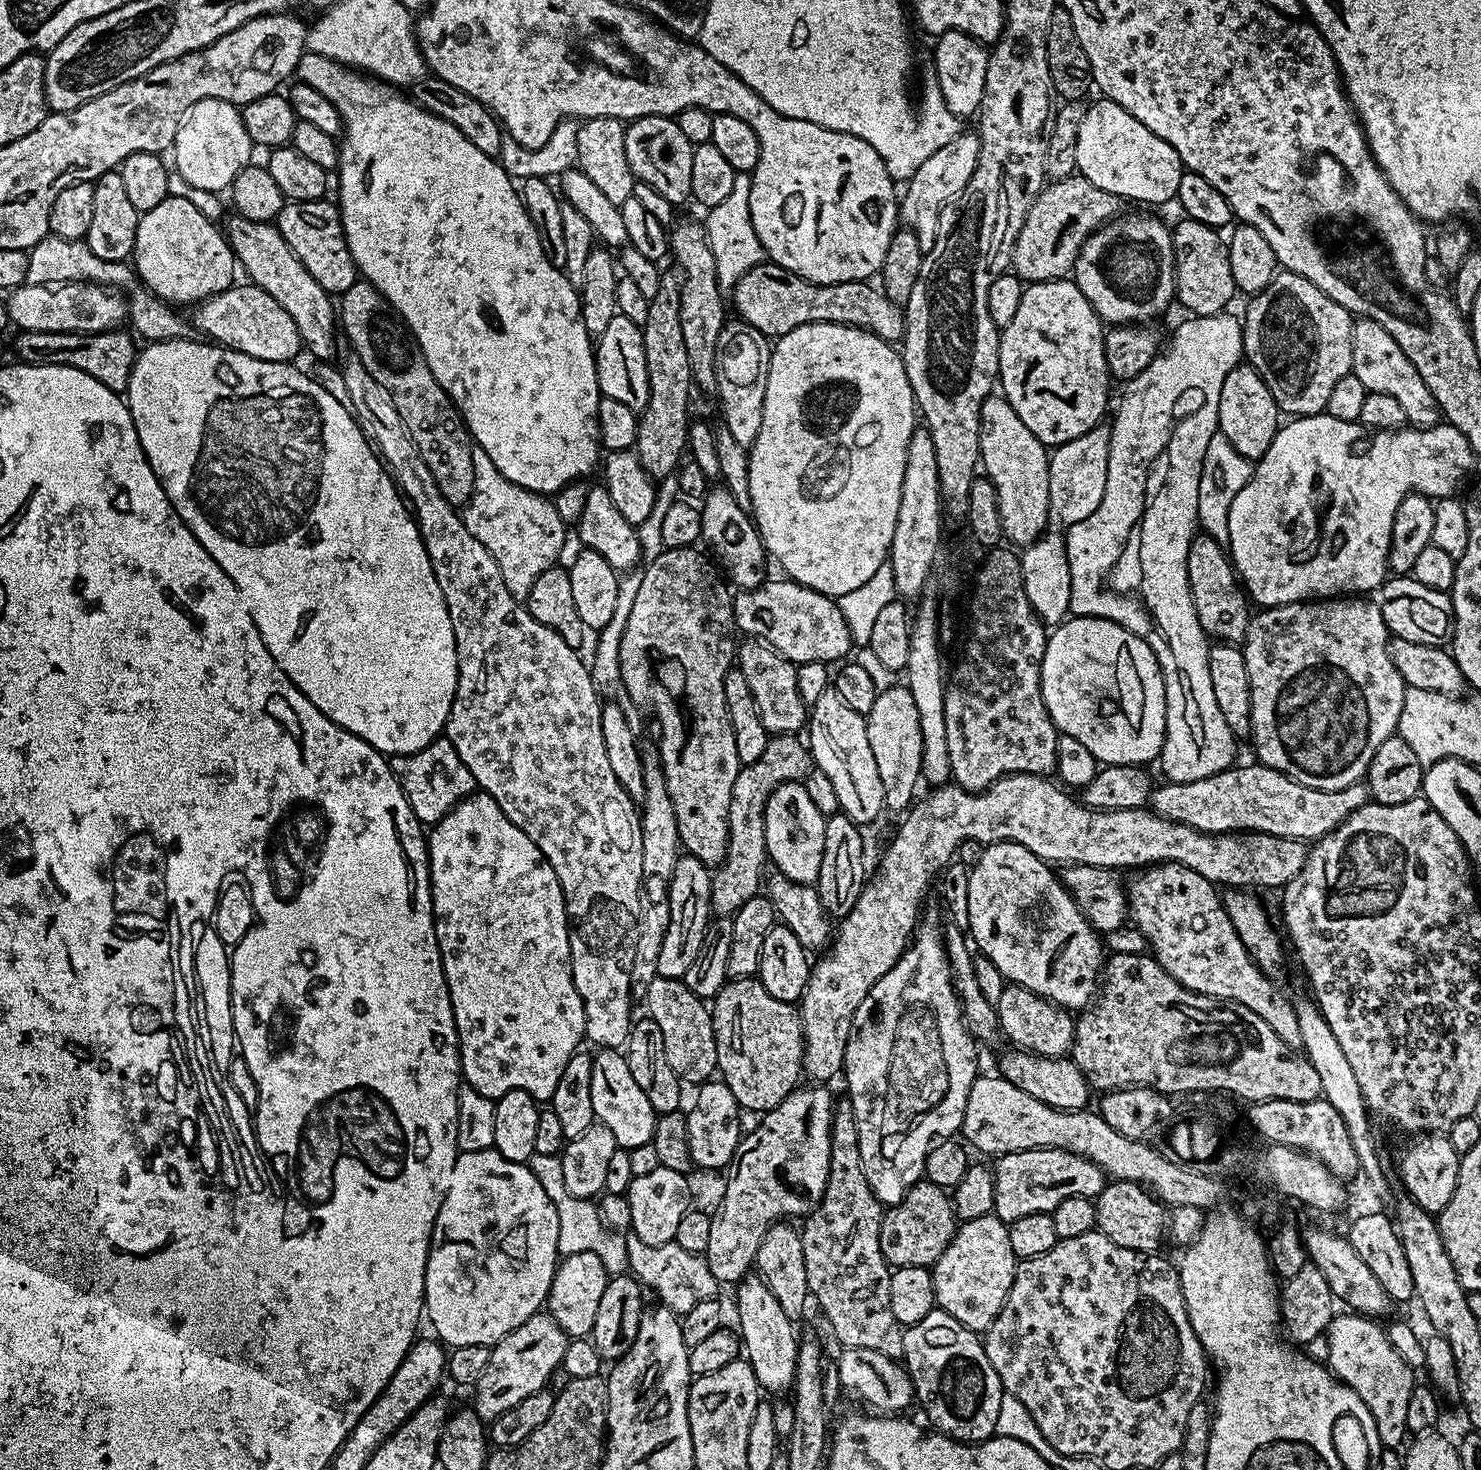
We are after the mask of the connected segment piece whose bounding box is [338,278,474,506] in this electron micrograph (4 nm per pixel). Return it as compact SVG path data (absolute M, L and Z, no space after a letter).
M357 279L350 290L346 290L338 300L338 324L343 335L352 345L362 360L362 365L386 390L390 390L390 398L394 398L394 406L398 406L398 414L402 414L402 422L406 422L406 430L410 438L418 446L418 454L422 462L430 468L430 474L434 474L434 482L438 484L438 490L442 492L442 498L454 506L467 505L468 499L474 490L474 454L472 449L474 441L468 432L468 427L464 424L464 419L460 417L460 412L456 405L452 403L451 396L438 386L434 374L430 374L430 366L426 366L426 358L422 350L413 340L411 332L402 323L400 315L392 309L391 302L382 295L379 290L369 284L367 280Z

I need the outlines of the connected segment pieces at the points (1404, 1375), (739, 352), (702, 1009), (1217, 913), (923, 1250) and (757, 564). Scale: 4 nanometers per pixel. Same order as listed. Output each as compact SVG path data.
M1347 1314L1348 1316L1333 1315L1331 1322L1328 1324L1327 1337L1329 1344L1329 1358L1327 1367L1337 1380L1341 1380L1346 1386L1350 1386L1350 1390L1354 1390L1354 1394L1358 1394L1358 1398L1362 1398L1362 1402L1366 1402L1366 1410L1370 1410L1370 1414L1374 1418L1374 1426L1378 1430L1378 1438L1381 1445L1388 1450L1399 1449L1399 1444L1405 1443L1404 1436L1409 1435L1406 1426L1406 1409L1410 1403L1410 1394L1414 1387L1414 1370L1402 1358L1402 1354L1398 1354L1398 1350L1394 1350L1392 1343L1388 1341L1387 1333L1383 1327L1379 1328L1375 1319L1361 1316L1359 1314Z
M739 318L725 323L718 335L716 352L717 392L720 400L722 423L734 434L738 446L751 448L762 430L762 406L766 398L768 363L772 361L773 345L769 337L763 336L754 326Z
M656 977L644 997L649 1017L662 1030L666 1060L681 1083L698 1086L707 1083L717 1071L717 1040L714 1038L711 1009L698 999L683 979Z
M1154 864L1133 876L1136 877L1132 881L1129 879L1126 884L1128 914L1131 923L1147 940L1152 959L1157 960L1162 970L1166 970L1166 974L1170 974L1170 978L1177 980L1182 987L1197 992L1199 996L1215 996L1221 1002L1241 1004L1246 1006L1246 1010L1254 1010L1254 1014L1258 1014L1258 1018L1262 1018L1262 1022L1266 1022L1266 1026L1270 1026L1288 1048L1299 1049L1302 1035L1295 1005L1275 988L1277 985L1252 960L1248 948L1226 914L1217 885L1202 878L1202 874L1190 870L1185 864Z
M921 1178L921 1180L905 1194L902 1198L902 1202L891 1205L891 1207L883 1213L880 1221L882 1254L886 1258L886 1262L893 1269L909 1268L910 1266L931 1269L932 1265L938 1262L938 1258L942 1258L942 1250L946 1250L946 1246L950 1246L957 1227L958 1221L953 1197L949 1195L945 1189L934 1186L934 1182Z
M723 486L711 487L701 501L700 509L701 539L707 542L720 558L718 559L719 565L729 571L726 574L729 583L739 591L752 591L764 583L768 578L765 568L768 555L751 515L738 506L734 496Z

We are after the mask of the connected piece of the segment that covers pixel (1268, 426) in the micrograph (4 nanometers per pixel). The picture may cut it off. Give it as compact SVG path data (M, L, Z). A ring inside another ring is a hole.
M1240 362L1237 368L1227 369L1224 372L1224 380L1218 386L1218 395L1214 400L1214 420L1218 425L1219 435L1224 436L1226 442L1230 442L1230 446L1234 446L1238 454L1242 454L1242 458L1255 462L1263 458L1266 450L1270 450L1270 442L1274 442L1282 424L1282 413L1280 407L1276 405L1274 394L1270 394L1266 382L1262 382L1258 370L1254 370L1247 362Z

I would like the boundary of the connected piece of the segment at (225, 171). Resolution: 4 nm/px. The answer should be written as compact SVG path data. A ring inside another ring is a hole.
M202 98L182 114L170 149L174 172L190 186L217 194L231 189L234 178L253 159L254 145L240 117L240 108L218 98Z

